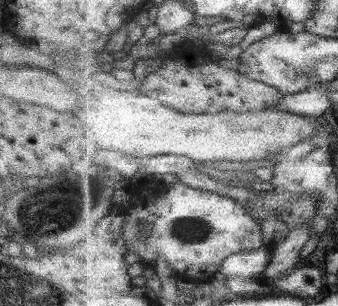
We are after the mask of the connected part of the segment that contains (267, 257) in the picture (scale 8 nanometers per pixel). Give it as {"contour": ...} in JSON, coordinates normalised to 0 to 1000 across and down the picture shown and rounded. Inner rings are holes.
{"contour":[[[772,807],[749,820],[725,820],[701,833],[683,833],[675,843],[654,889],[669,908],[689,905],[766,905],[781,886],[796,879],[796,866],[811,853],[820,814],[796,814],[796,807]]]}

